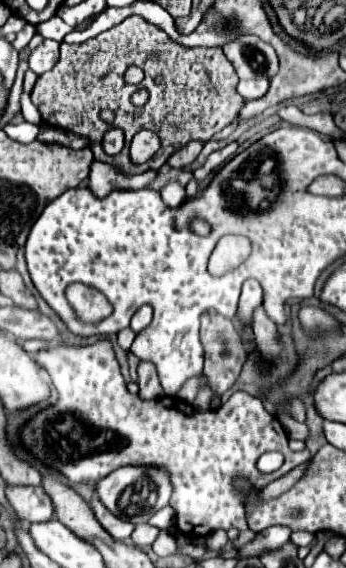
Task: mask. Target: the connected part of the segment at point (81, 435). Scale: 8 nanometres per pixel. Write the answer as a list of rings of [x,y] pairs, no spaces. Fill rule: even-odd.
[[[101,339],[92,346],[84,348],[72,348],[72,346],[50,346],[36,352],[36,364],[48,370],[52,376],[52,382],[58,390],[56,404],[40,410],[36,416],[32,416],[26,424],[18,430],[18,446],[26,454],[34,456],[40,464],[58,470],[62,476],[68,478],[70,484],[76,482],[98,482],[100,478],[108,476],[110,472],[124,468],[124,466],[154,466],[160,470],[166,470],[170,474],[172,482],[172,498],[170,506],[176,512],[176,528],[192,538],[208,536],[216,530],[228,530],[238,528],[238,538],[234,540],[234,548],[242,548],[244,544],[254,540],[254,532],[248,528],[244,510],[240,506],[240,500],[232,492],[232,478],[234,476],[246,476],[258,488],[264,488],[266,484],[278,480],[292,468],[304,464],[312,458],[310,450],[304,448],[302,452],[292,452],[288,448],[288,436],[286,430],[280,426],[278,418],[266,412],[260,398],[250,396],[248,392],[234,392],[226,404],[220,406],[220,410],[212,412],[198,412],[194,406],[186,404],[184,400],[162,396],[152,402],[144,402],[138,396],[132,396],[126,390],[124,378],[120,374],[120,366],[116,362],[112,344],[107,339]],[[268,450],[280,450],[286,460],[278,472],[262,474],[256,468],[256,460],[262,452]]]

